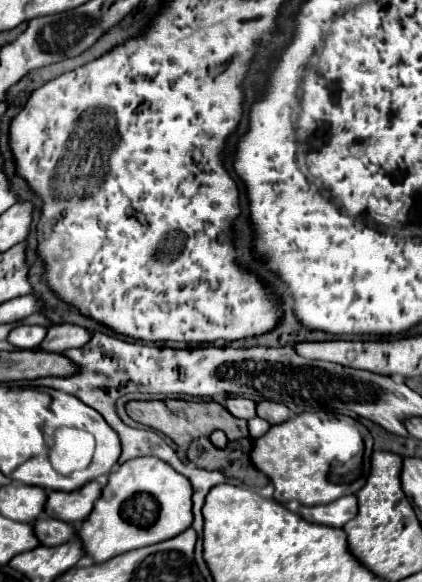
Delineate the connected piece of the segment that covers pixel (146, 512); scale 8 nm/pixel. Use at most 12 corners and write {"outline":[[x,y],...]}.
{"outline":[[144,456],[78,530],[94,562],[192,526],[190,480]]}

